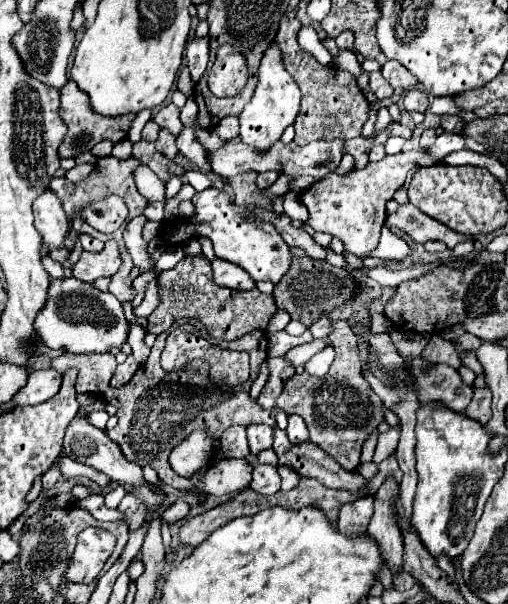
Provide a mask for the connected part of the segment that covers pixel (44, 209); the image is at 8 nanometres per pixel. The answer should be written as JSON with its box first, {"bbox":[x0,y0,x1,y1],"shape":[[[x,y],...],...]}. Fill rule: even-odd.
{"bbox":[32,187,70,263],"shape":[[[48,187],[42,195],[34,199],[32,211],[34,211],[34,225],[40,231],[44,245],[50,249],[52,259],[58,263],[64,263],[64,259],[70,253],[62,247],[68,231],[68,223],[66,223],[66,213],[62,209],[60,199]]]}

